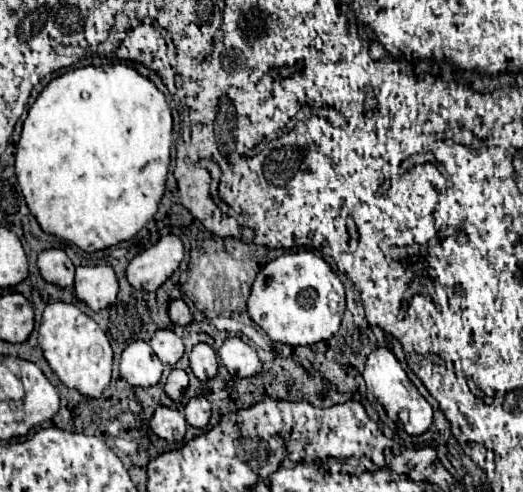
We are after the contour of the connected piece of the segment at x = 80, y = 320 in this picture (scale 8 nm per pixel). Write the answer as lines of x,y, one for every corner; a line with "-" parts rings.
52,302
44,310
44,318
40,324
40,348
50,368
62,380
64,386
74,388
84,398
98,398
104,388
108,388
112,378
112,348
102,332
102,328
80,312
74,304

